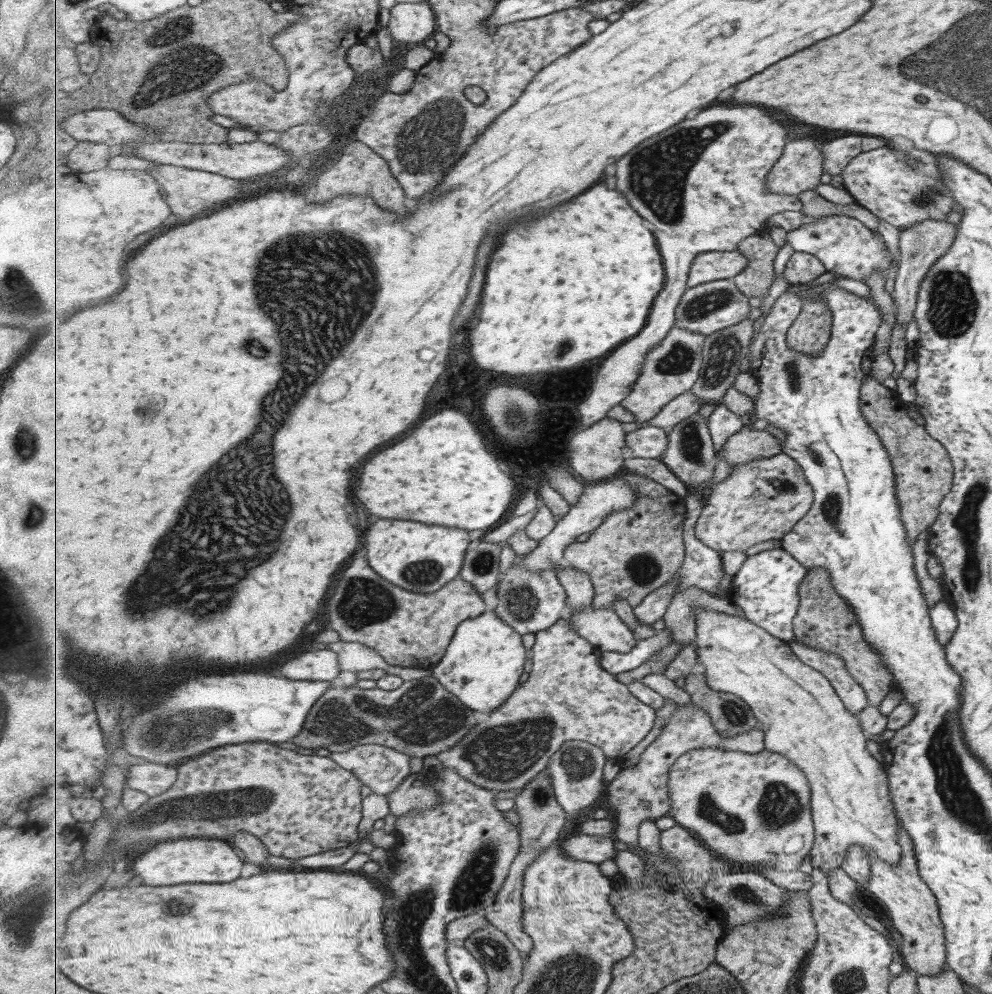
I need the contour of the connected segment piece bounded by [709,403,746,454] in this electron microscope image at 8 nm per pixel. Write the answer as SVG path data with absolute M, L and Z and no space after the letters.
M718 404L709 416L709 428L715 445L715 453L719 454L719 451L724 450L729 439L745 426L741 416L733 414L724 404Z

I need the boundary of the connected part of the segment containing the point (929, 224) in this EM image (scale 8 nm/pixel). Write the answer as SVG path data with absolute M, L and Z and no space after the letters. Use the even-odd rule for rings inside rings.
M921 220L909 228L899 230L899 260L897 260L897 274L895 274L895 284L891 294L893 304L895 304L895 324L900 325L905 330L908 321L913 318L916 298L918 296L919 284L923 280L929 266L941 258L943 252L953 242L955 236L955 225L946 221Z

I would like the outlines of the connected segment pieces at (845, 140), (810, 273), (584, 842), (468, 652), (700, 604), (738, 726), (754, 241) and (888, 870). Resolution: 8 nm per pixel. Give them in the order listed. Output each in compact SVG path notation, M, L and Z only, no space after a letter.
M847 134L821 144L819 150L823 153L824 173L839 175L849 161L860 153L860 143L861 135Z
M794 251L785 266L783 276L791 286L806 286L807 283L823 273L824 265L816 256L806 252Z
M579 832L563 841L561 848L567 856L595 864L615 860L619 854L615 848L616 838L606 835L588 835Z
M494 609L462 623L444 658L431 669L449 692L453 692L482 718L503 707L512 698L525 672L525 662L531 656L530 650L525 650L523 646L522 634L496 615L497 610Z
M689 587L689 589L683 589L683 591L677 593L671 606L667 610L667 614L664 617L665 627L671 631L671 640L681 643L682 648L691 641L695 642L698 632L698 615L695 613L697 608L709 608L713 612L725 612L725 614L731 614L732 616L739 616L746 618L745 610L741 608L739 604L732 604L730 601L723 602L721 598L715 597L715 595L709 593L705 589L699 587Z
M691 672L683 687L691 694L691 702L711 715L713 725L719 729L721 735L731 737L760 726L747 701L733 693L715 691L709 687L705 672Z
M764 233L742 240L737 252L749 257L749 266L732 280L749 298L769 296L769 288L775 282L775 258L781 247Z
M896 815L895 823L897 823L897 843L901 847L901 856L897 864L887 864L883 860L871 858L869 878L865 882L866 888L875 899L885 905L895 930L899 931L902 946L898 948L898 952L904 969L915 976L936 976L947 968L944 930L939 920L936 898L917 874L913 844Z

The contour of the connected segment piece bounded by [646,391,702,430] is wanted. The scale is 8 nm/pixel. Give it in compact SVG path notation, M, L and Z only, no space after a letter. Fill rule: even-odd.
M688 391L685 395L678 396L665 405L654 419L649 420L646 426L655 425L666 430L672 429L683 420L687 420L689 416L697 414L701 410L701 405L699 396L695 396L692 391Z

